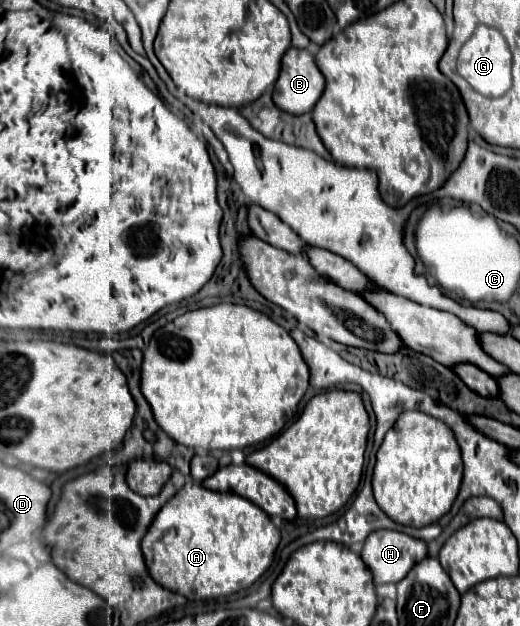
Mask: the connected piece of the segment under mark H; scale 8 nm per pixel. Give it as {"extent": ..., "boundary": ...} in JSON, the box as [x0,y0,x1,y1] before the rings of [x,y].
{"extent":[361,529,427,585],"boundary":[[[387,529],[371,533],[361,549],[361,559],[369,567],[375,585],[399,583],[423,557],[427,557],[425,541]]]}

